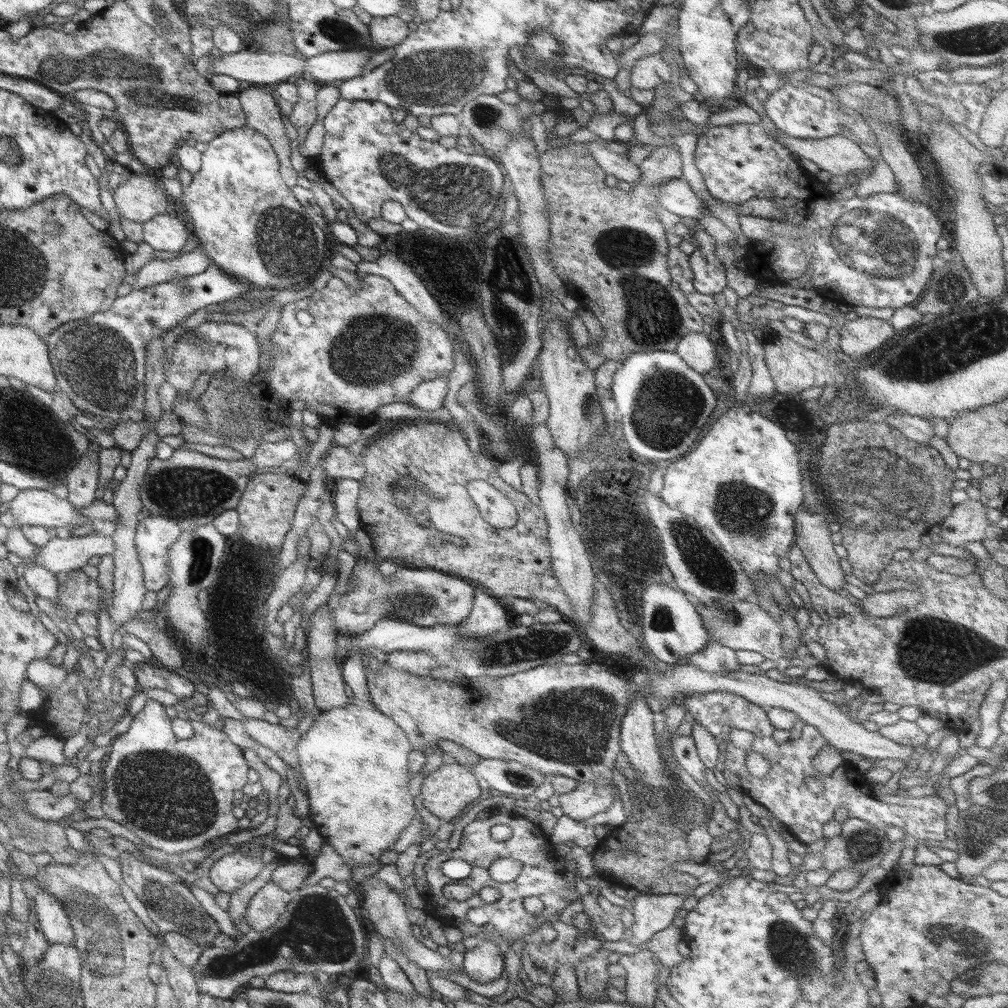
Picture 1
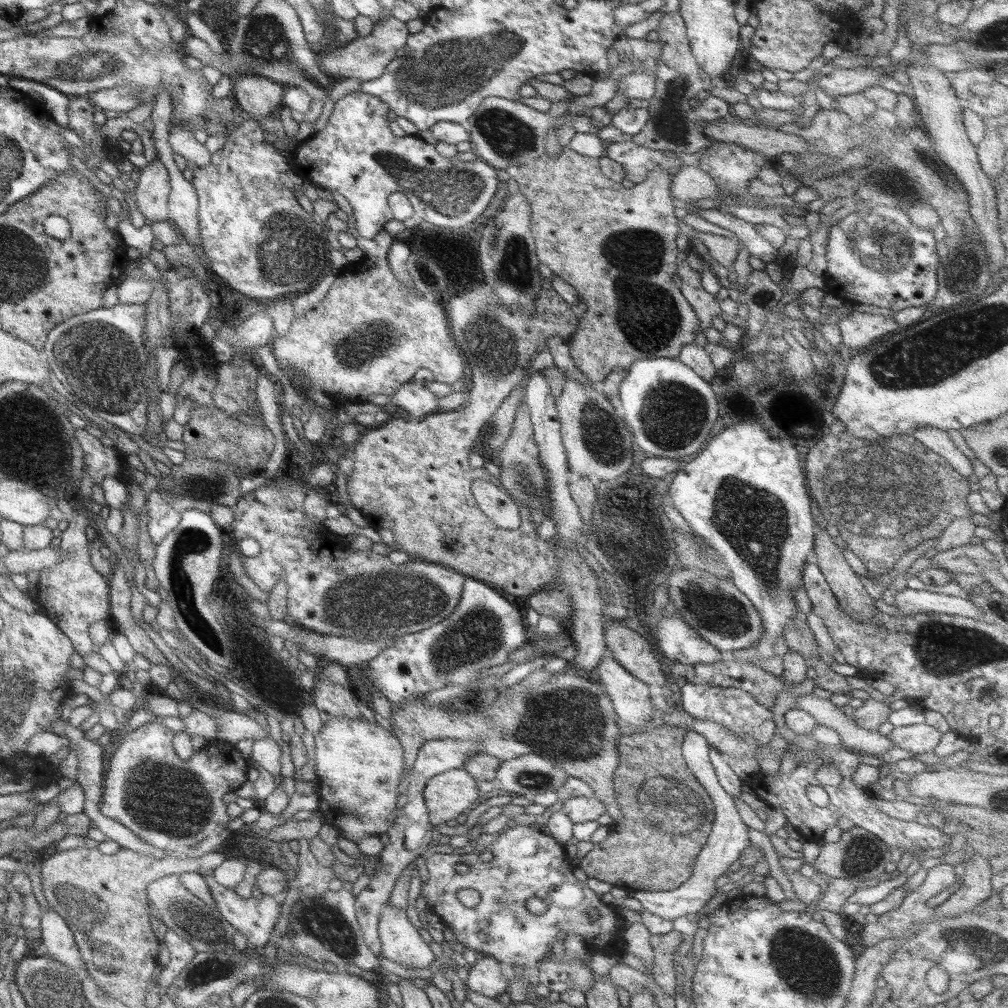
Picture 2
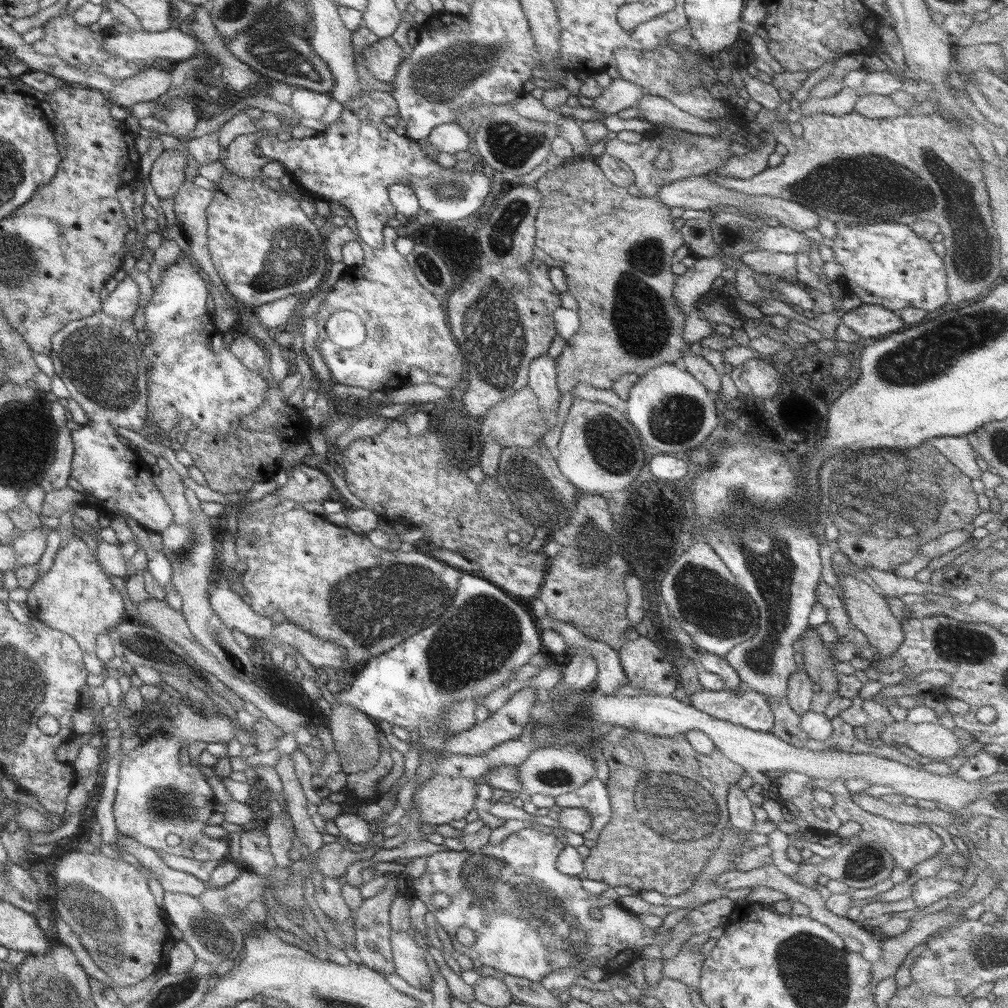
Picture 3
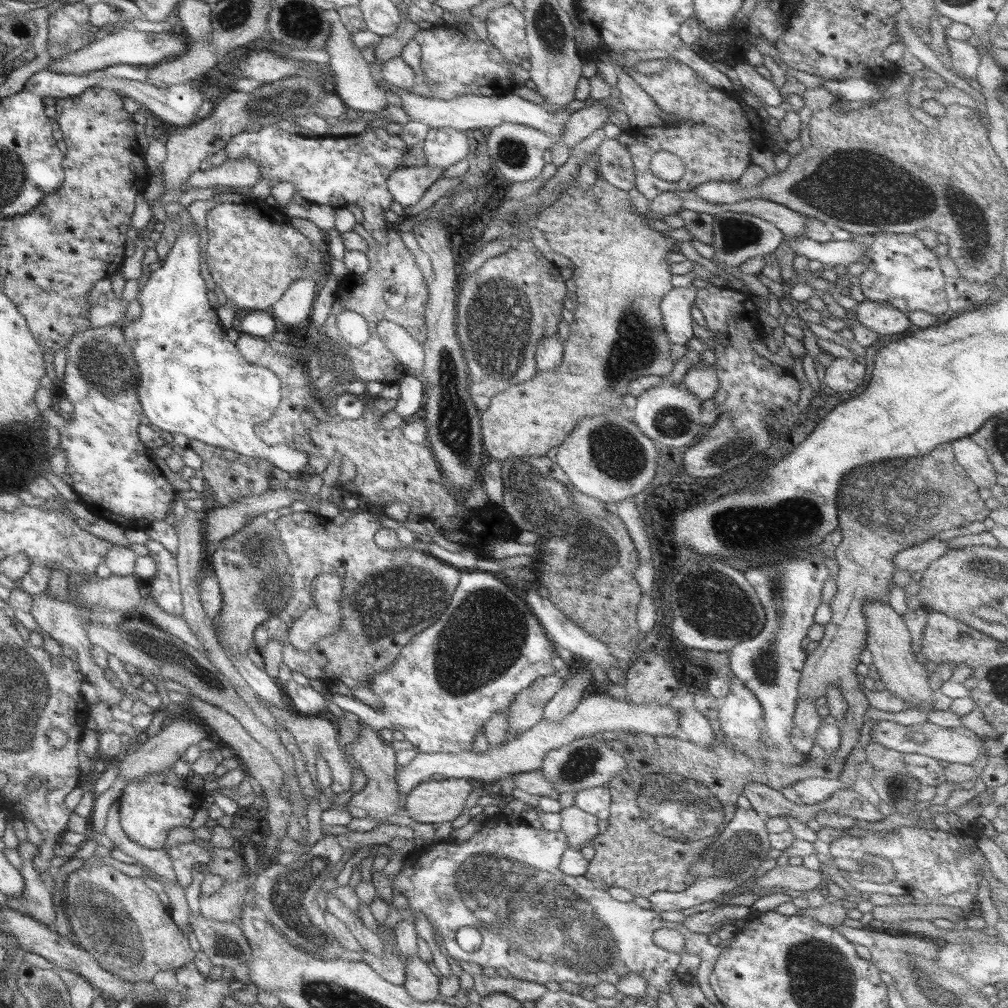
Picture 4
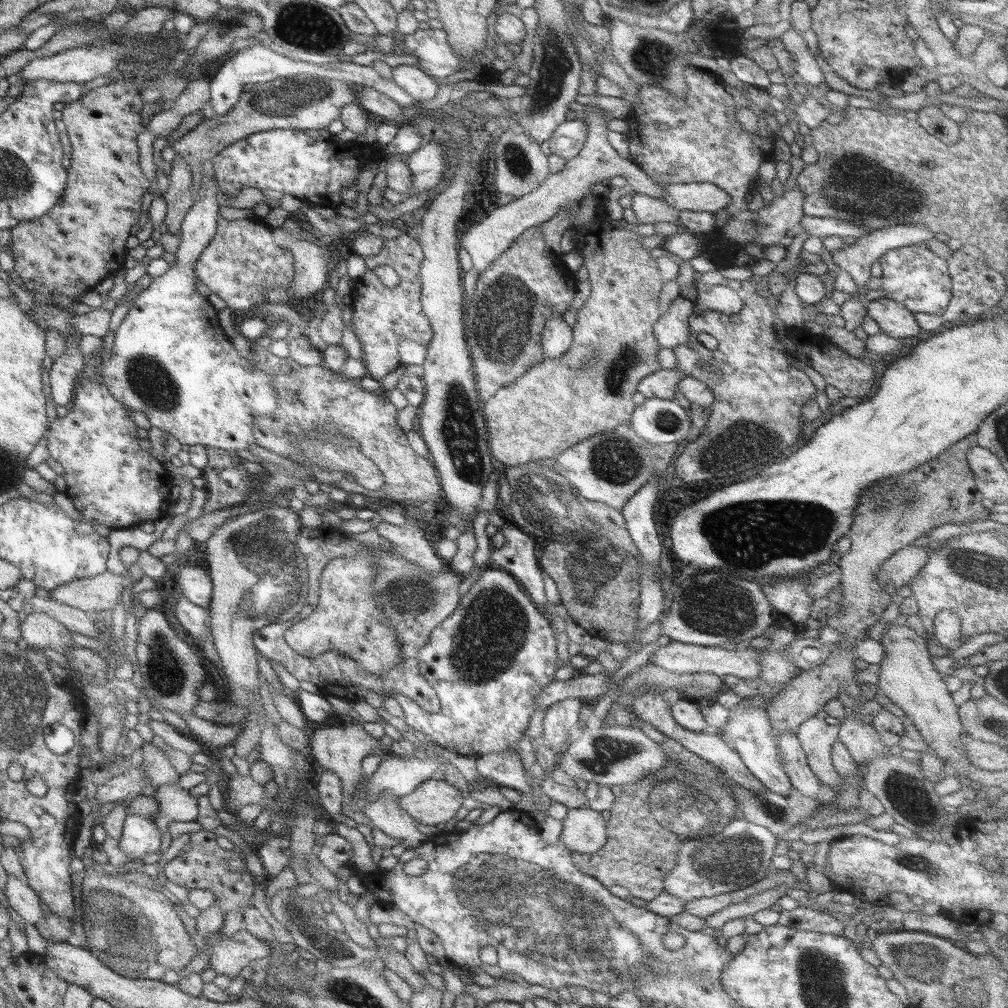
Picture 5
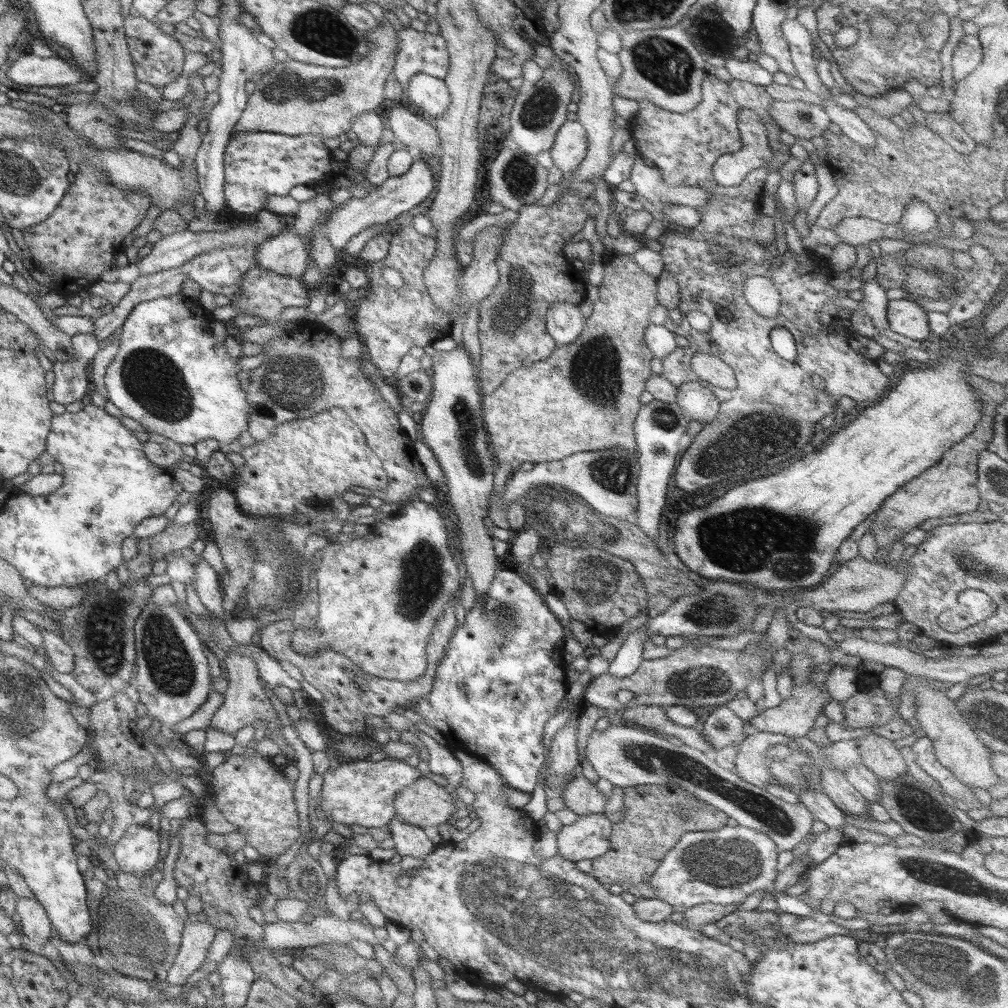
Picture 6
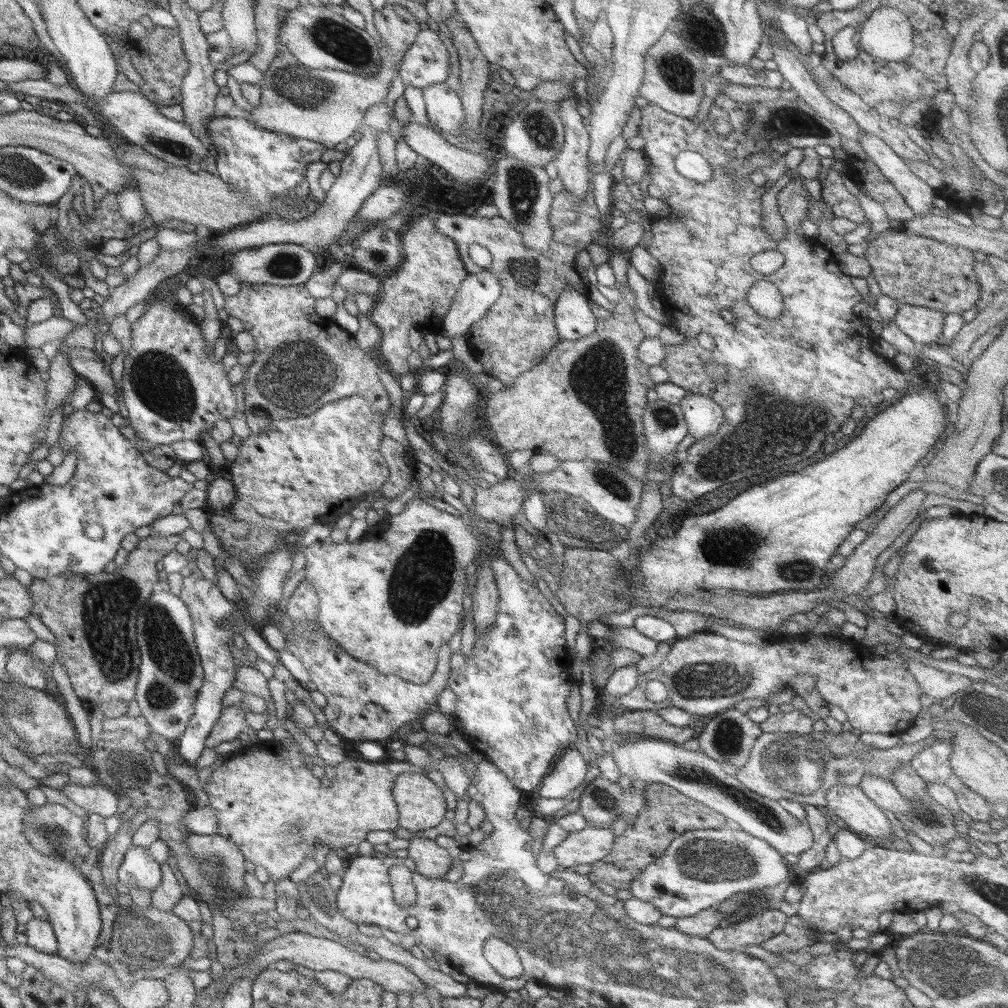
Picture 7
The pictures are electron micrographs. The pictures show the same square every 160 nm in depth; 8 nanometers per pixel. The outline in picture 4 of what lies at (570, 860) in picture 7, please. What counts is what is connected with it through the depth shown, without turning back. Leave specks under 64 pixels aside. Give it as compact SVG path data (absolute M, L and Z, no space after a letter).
M573 806L562 808L560 816L560 830L566 838L569 848L580 850L587 840L593 839L597 833L597 819Z

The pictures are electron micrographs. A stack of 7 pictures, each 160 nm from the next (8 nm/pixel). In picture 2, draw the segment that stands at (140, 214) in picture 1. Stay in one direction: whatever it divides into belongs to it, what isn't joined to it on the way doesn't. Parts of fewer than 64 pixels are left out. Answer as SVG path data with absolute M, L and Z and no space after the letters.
M157 159L151 160L134 177L133 201L141 215L151 223L168 218L167 200L170 192L167 170Z

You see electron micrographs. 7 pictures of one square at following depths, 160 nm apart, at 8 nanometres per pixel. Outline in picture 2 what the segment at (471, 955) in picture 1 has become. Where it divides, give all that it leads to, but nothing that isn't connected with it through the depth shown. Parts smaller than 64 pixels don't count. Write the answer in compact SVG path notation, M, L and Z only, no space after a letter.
M477 955L476 959L468 970L464 986L475 994L494 999L508 986L507 980L501 975L501 966L491 957Z

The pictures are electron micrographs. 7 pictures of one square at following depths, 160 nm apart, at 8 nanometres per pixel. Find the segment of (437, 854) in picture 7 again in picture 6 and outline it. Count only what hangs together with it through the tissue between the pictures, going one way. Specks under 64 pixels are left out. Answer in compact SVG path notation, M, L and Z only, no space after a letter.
M395 816L387 826L391 832L391 840L395 843L395 852L400 856L425 858L434 849L421 828L411 826Z

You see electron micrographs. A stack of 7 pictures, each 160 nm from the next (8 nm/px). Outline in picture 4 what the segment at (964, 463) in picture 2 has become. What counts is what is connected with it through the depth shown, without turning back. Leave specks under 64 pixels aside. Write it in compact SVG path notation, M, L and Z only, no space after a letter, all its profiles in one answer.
M967 437L949 442L954 459L966 472L967 478L979 488L991 488L995 484L995 470L987 458L987 453Z

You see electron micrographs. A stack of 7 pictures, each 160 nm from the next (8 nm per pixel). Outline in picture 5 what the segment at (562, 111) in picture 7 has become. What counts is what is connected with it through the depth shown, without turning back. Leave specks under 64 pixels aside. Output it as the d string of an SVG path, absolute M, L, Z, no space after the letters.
M579 116L573 120L564 120L547 139L550 152L565 161L573 158L581 150L586 132L586 124Z

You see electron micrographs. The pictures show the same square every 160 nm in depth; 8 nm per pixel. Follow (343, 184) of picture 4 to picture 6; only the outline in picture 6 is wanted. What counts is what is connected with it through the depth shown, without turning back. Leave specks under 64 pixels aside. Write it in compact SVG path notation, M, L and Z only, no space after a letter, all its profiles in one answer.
M237 131L229 137L223 153L224 204L240 215L263 210L265 197L286 196L293 186L331 185L333 157L319 137L311 134L287 136L269 131Z

